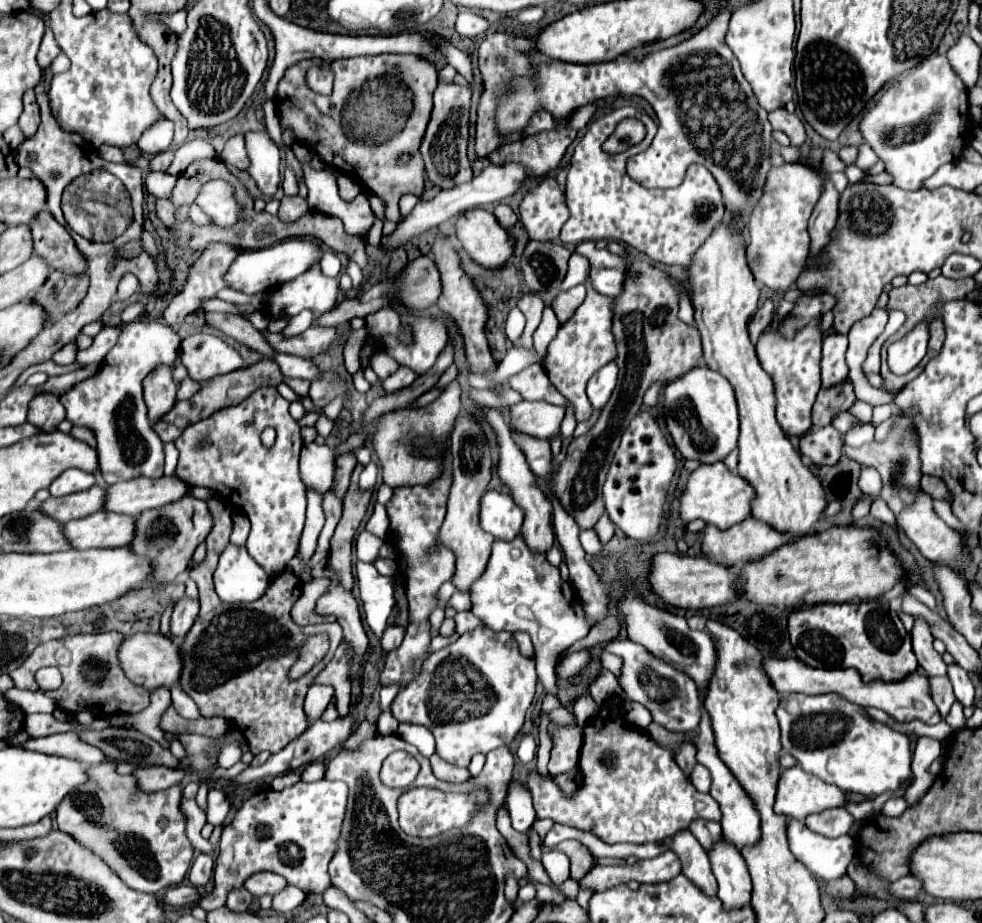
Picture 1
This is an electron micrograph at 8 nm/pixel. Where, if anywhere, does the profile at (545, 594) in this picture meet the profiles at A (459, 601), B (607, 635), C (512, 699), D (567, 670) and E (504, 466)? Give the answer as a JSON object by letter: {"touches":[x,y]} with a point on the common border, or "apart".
{"A":{"touches":[470,601]},"B":{"touches":[580,639]},"C":{"touches":[495,630]},"D":{"touches":[555,663]},"E":{"touches":[529,545]}}

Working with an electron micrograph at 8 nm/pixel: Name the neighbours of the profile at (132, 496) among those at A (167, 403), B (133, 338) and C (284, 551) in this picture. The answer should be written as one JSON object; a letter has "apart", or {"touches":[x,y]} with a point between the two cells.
{"A":"apart","B":{"touches":[134,478]},"C":{"touches":[182,480]}}

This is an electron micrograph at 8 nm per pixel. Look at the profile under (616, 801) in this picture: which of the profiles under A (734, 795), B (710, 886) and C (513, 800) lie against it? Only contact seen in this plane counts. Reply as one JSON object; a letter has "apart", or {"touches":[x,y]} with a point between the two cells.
{"A":{"touches":[717,804]},"B":{"touches":[678,830]},"C":{"touches":[532,800]}}

